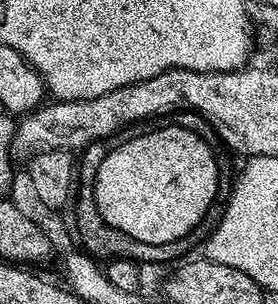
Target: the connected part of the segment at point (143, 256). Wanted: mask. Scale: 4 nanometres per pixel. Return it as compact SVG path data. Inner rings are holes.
M100 139L96 142L90 143L84 147L78 156L76 164L76 197L72 206L74 208L74 218L76 220L76 228L74 224L75 235L80 238L83 246L83 251L96 260L109 261L114 258L130 258L140 262L155 262L157 264L165 264L164 262L179 261L186 255L194 245L196 247L202 244L205 239L209 237L214 227L221 222L222 216L225 214L224 203L228 201L232 193L232 183L234 181L234 168L232 170L229 162L224 159L224 156L217 159L217 166L219 168L219 184L216 189L216 199L218 202L213 203L195 228L187 234L186 237L180 238L178 241L168 242L146 242L134 240L124 232L118 231L112 225L106 224L102 220L101 213L98 212L96 197L94 196L94 184L97 180L98 168L101 166L102 160L107 156L109 151L113 148L113 141L111 139Z

